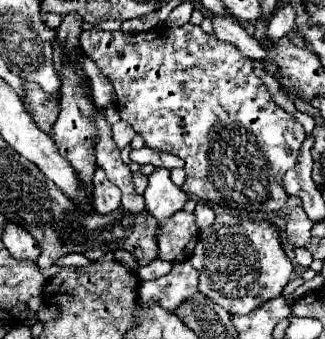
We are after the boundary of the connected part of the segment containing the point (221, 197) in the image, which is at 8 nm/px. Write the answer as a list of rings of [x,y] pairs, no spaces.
[[[191,23],[181,27],[159,25],[145,33],[91,29],[83,31],[79,39],[83,51],[111,81],[121,119],[145,139],[147,147],[173,153],[185,161],[187,181],[181,189],[189,197],[233,209],[233,215],[251,219],[265,219],[285,205],[287,195],[281,179],[283,173],[297,163],[305,131],[291,113],[273,101],[267,85],[253,73],[253,65],[249,65],[233,45],[217,41],[215,33],[207,35],[201,27]]]

